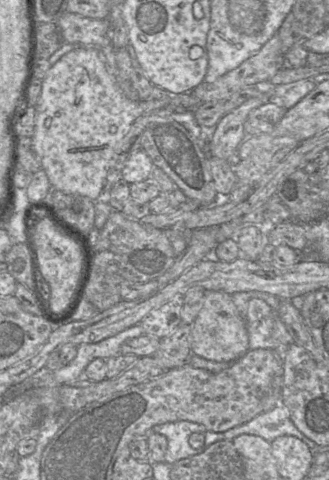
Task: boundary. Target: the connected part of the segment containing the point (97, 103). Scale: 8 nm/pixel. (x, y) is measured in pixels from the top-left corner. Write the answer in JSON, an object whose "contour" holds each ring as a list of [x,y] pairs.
{"contour":[[[81,47],[63,55],[47,71],[35,105],[35,126],[31,137],[53,190],[85,196],[95,201],[101,194],[114,155],[133,122],[168,105],[195,111],[203,102],[192,93],[176,94],[159,100],[129,100],[110,75],[97,47]]]}

